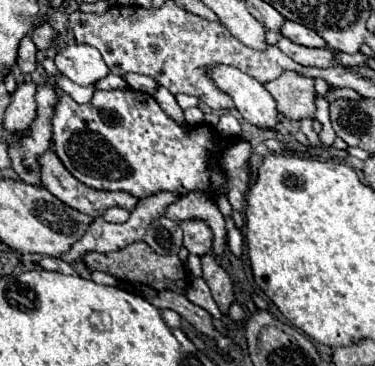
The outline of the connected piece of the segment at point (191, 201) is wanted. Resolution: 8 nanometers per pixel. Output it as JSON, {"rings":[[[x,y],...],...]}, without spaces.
{"rings":[[[193,190],[189,194],[179,196],[179,200],[165,210],[165,218],[173,222],[183,222],[191,218],[203,220],[213,230],[213,252],[223,254],[223,250],[227,248],[227,230],[223,214],[219,212],[215,200],[203,190]]]}

